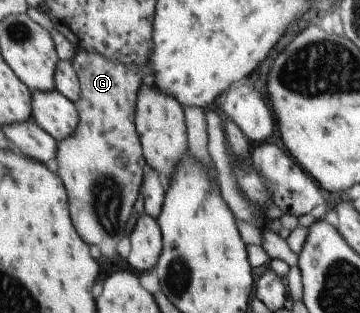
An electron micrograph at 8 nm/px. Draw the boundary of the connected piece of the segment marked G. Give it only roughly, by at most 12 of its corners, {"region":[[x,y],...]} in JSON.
{"region":[[77,51],[80,123],[55,169],[89,245],[114,257],[148,165],[149,65]]}

